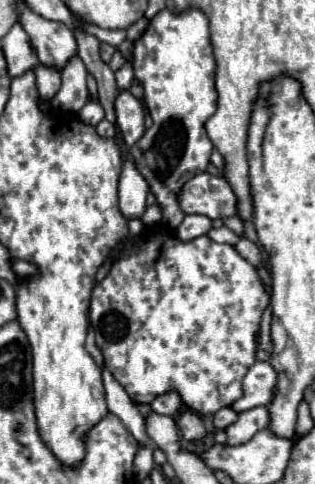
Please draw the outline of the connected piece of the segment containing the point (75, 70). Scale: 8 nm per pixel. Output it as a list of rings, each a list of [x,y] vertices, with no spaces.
[[[72,58],[66,68],[62,70],[62,88],[52,100],[52,106],[60,112],[72,112],[76,114],[86,102],[88,102],[88,88],[86,88],[86,76],[84,64],[80,58]]]

